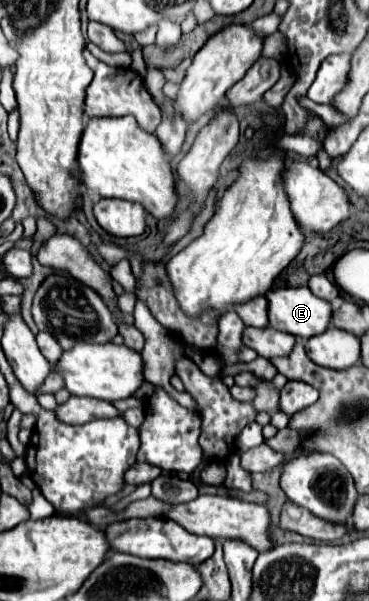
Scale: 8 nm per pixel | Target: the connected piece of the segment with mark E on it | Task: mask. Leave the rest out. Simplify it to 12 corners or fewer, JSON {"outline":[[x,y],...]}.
{"outline":[[307,287],[271,289],[269,327],[301,339],[331,325]]}

